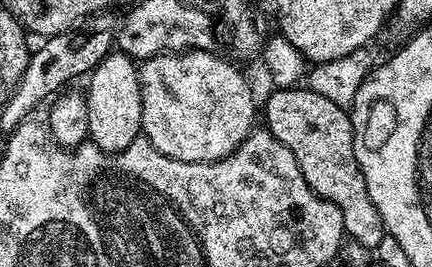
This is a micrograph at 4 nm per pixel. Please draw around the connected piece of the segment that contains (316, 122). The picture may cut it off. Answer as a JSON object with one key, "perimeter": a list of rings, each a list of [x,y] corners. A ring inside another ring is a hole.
{"perimeter":[[[301,88],[271,89],[266,98],[265,129],[270,130],[281,144],[292,152],[304,180],[324,201],[341,205],[342,198],[334,194],[334,166],[340,162],[340,150],[346,150],[346,156],[353,158],[354,129],[349,113],[337,107],[317,89],[300,90]]]}

